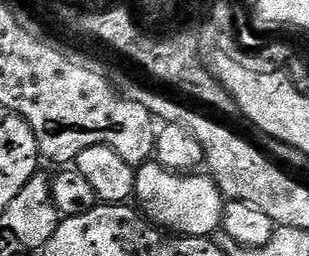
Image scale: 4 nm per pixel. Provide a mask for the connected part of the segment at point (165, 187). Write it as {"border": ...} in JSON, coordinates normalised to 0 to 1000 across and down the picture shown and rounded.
{"border":[[[482,633],[440,660],[437,793],[450,824],[521,898],[586,922],[683,926],[715,887],[731,793],[712,734],[670,680],[586,680]]]}

